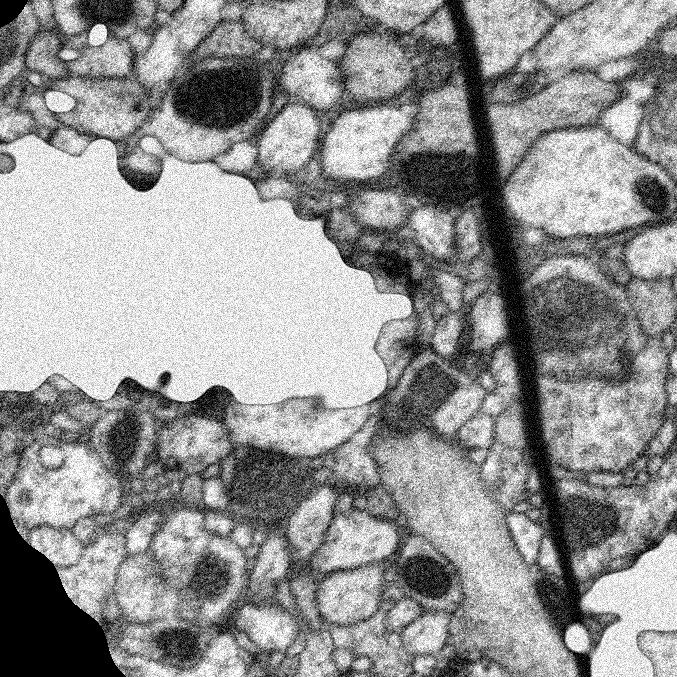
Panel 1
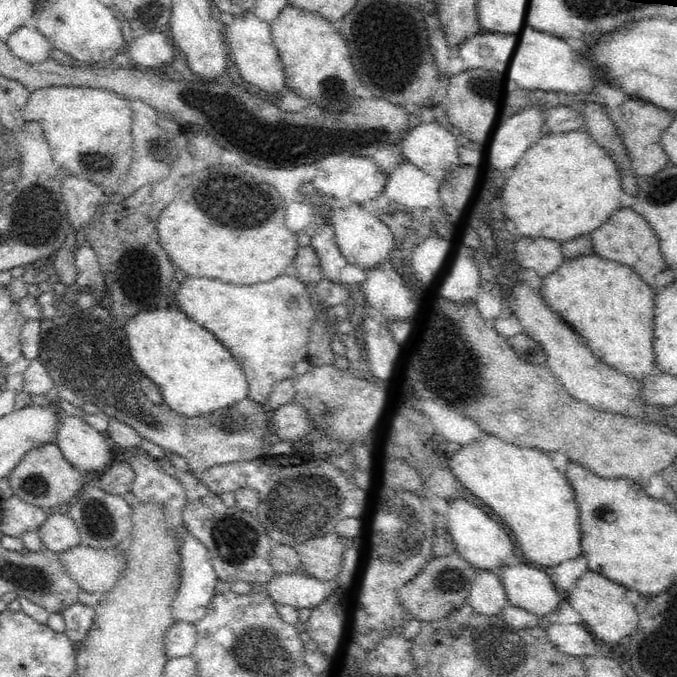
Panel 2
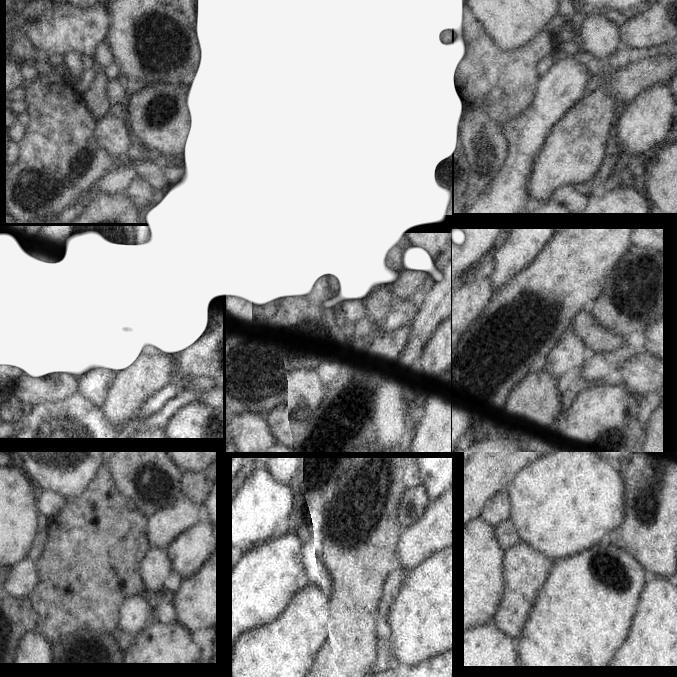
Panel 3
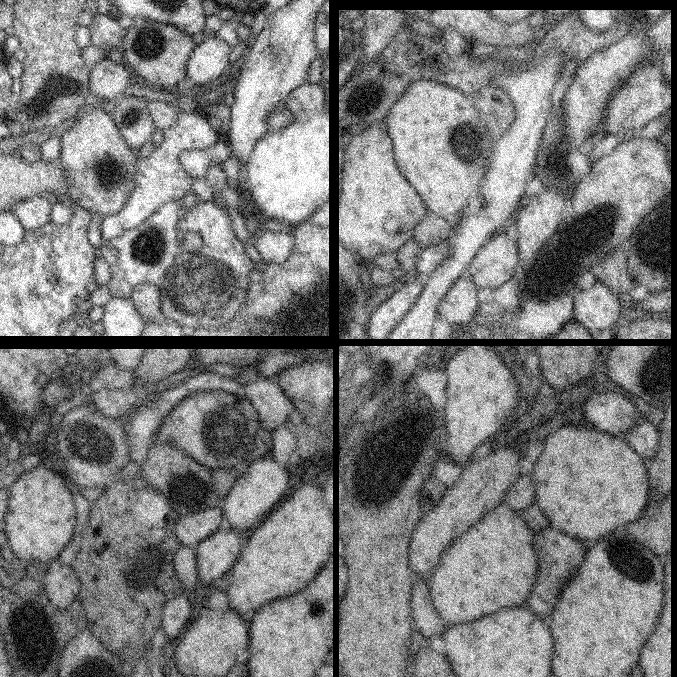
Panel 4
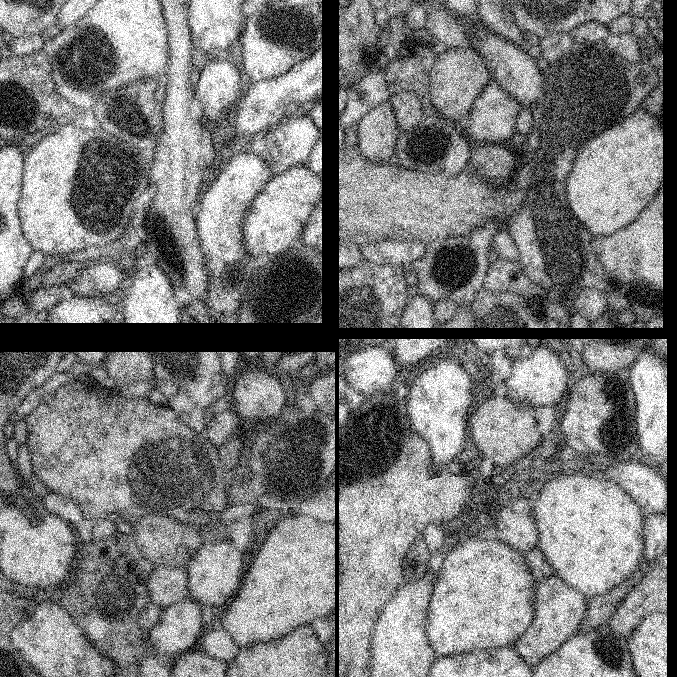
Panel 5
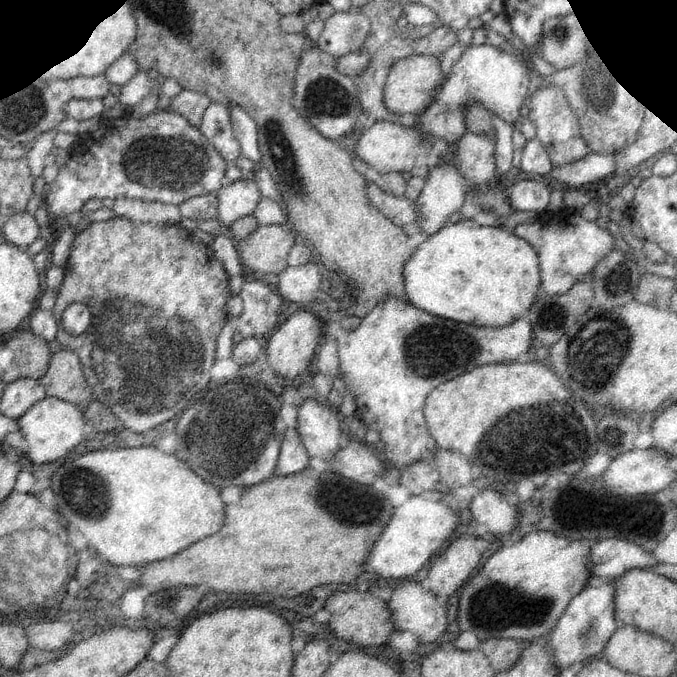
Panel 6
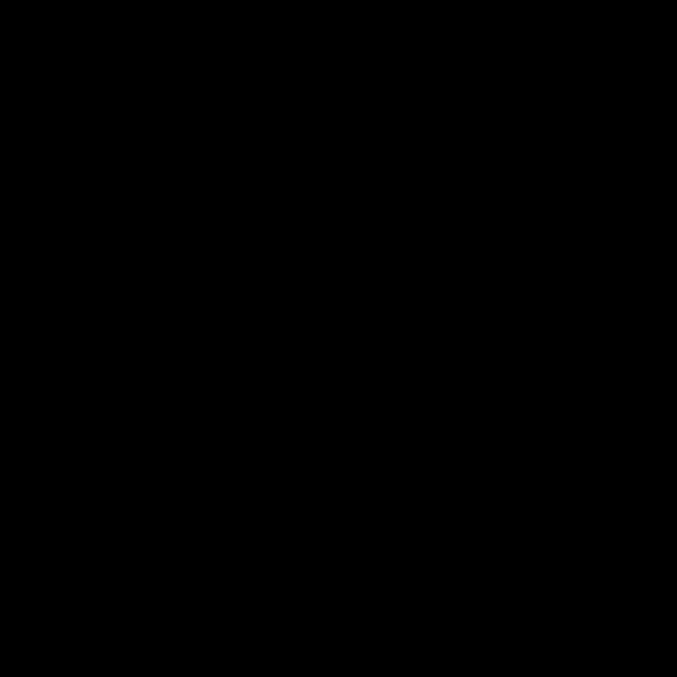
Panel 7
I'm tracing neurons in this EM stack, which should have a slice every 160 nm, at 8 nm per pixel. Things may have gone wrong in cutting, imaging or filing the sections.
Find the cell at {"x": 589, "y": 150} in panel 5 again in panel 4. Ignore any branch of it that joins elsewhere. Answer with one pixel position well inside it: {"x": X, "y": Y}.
{"x": 290, "y": 175}

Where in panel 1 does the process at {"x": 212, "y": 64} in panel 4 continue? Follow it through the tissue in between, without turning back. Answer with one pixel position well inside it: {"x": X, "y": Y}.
{"x": 356, "y": 538}

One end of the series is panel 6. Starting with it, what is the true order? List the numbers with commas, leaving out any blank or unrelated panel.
6, 1, 5, 2, 4, 3

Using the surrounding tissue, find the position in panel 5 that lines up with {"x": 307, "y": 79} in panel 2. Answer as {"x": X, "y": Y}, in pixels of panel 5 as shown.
{"x": 235, "y": 222}

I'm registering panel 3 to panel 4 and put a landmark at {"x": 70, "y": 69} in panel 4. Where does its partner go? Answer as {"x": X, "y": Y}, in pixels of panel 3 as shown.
{"x": 73, "y": 137}

